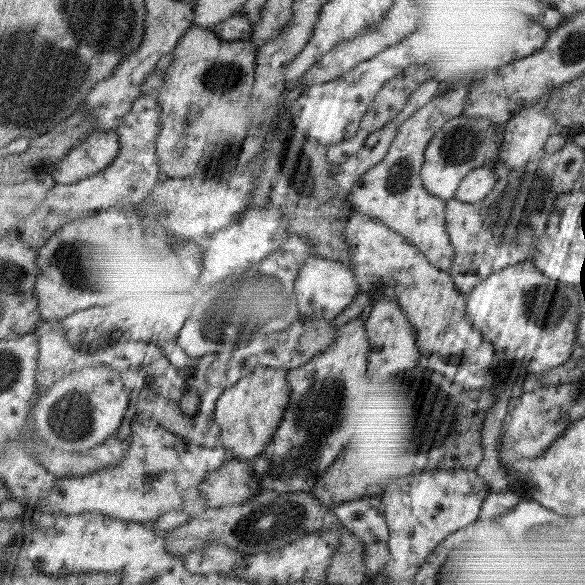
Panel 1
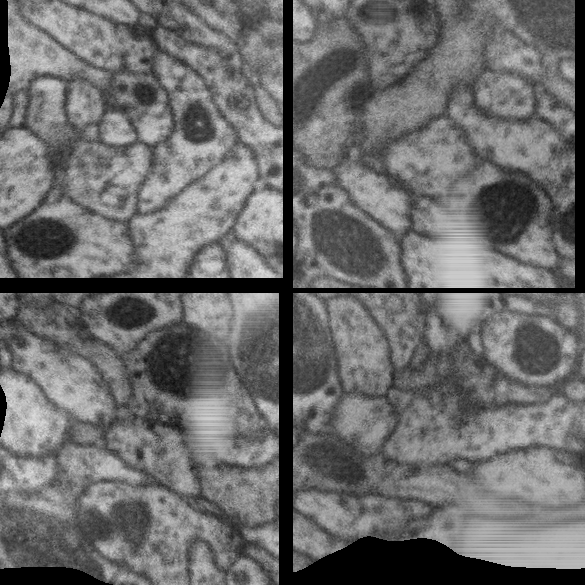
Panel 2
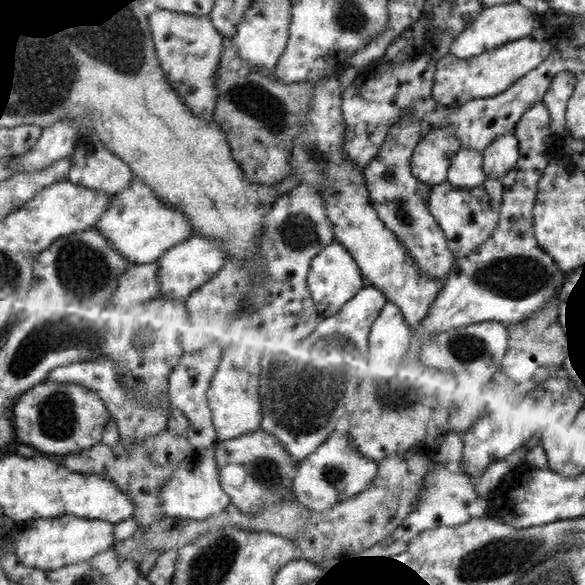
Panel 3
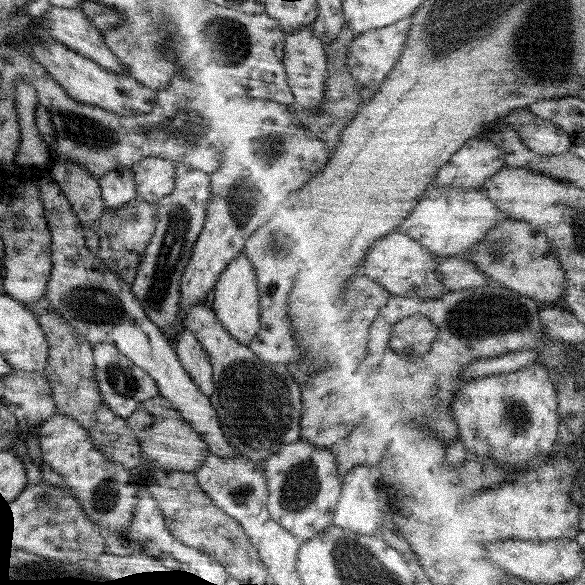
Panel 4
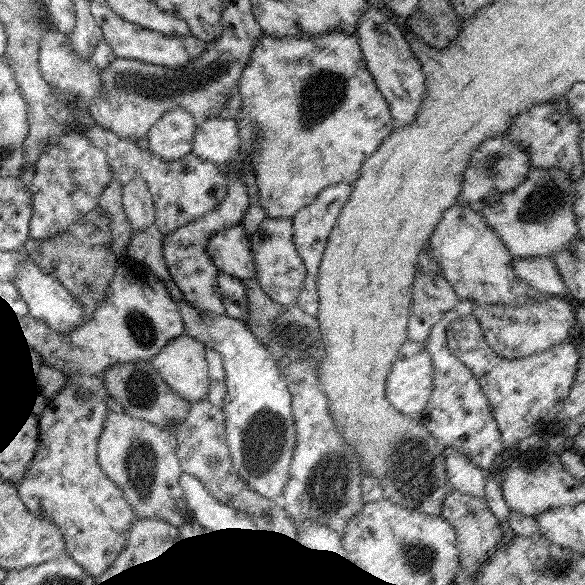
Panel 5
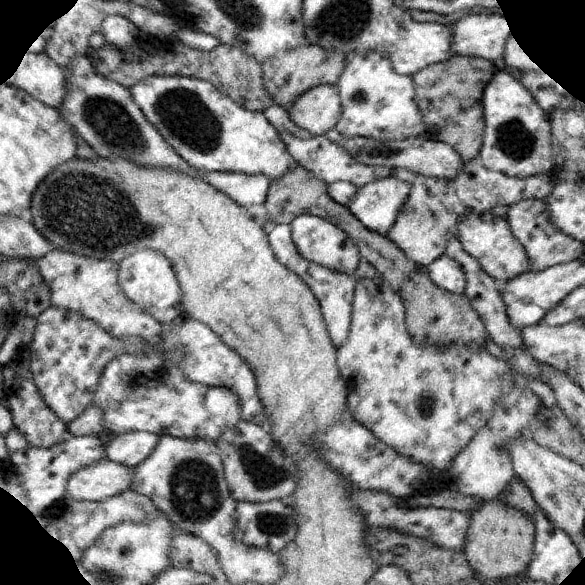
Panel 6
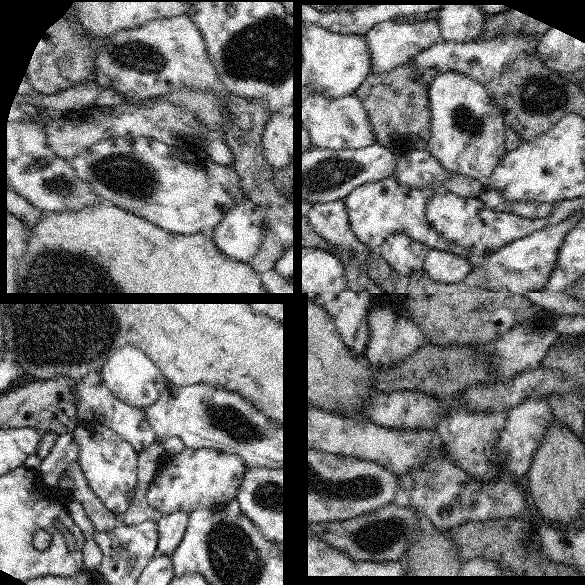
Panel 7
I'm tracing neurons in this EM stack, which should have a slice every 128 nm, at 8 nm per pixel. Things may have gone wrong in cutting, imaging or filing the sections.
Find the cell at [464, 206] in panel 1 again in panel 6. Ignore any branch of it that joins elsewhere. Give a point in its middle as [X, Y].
[426, 223]

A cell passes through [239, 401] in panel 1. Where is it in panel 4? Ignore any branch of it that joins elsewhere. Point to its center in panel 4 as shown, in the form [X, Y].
[335, 403]

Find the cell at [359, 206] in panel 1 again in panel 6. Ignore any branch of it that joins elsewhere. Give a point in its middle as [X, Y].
[325, 159]

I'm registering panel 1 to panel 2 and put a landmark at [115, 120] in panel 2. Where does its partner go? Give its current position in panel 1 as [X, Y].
[478, 175]

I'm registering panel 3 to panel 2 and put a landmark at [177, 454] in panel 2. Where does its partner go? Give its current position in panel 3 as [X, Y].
[412, 487]

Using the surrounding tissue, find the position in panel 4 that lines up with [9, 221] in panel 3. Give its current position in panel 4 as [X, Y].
[572, 195]

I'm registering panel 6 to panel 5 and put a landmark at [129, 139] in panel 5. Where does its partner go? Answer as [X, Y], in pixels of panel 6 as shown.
[517, 206]

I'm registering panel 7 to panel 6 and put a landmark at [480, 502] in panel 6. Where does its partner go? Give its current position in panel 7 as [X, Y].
[538, 458]

